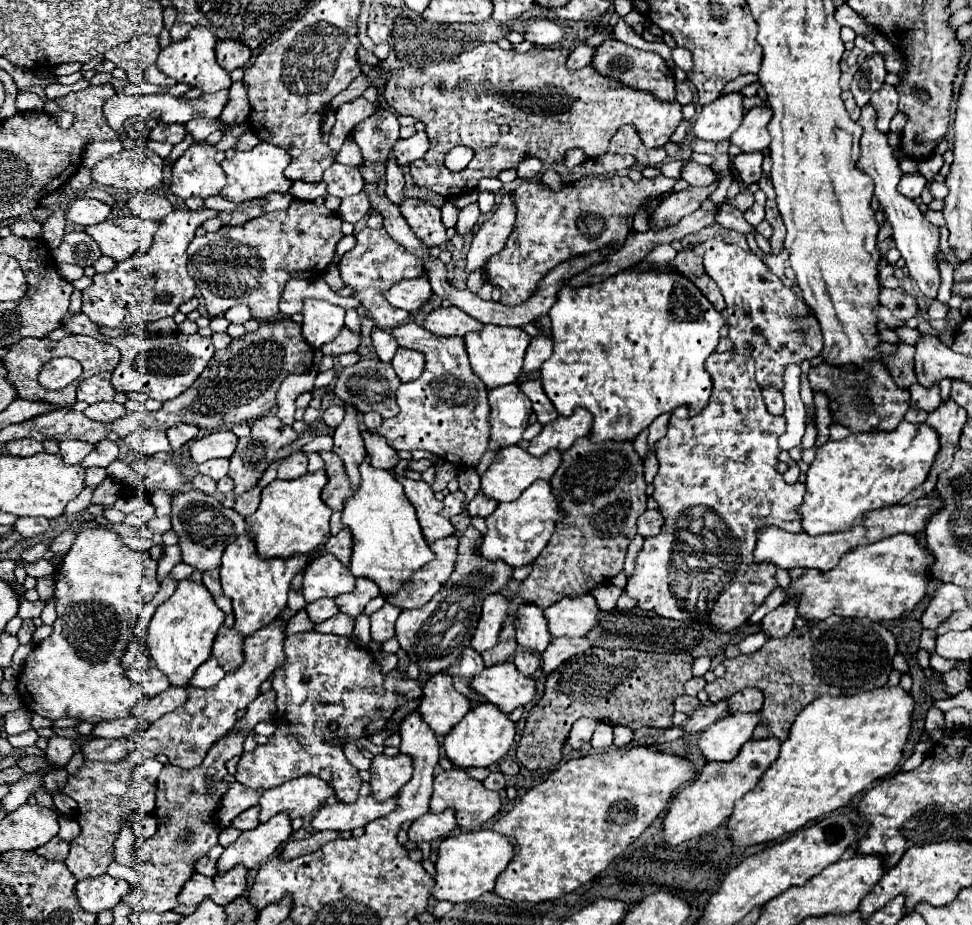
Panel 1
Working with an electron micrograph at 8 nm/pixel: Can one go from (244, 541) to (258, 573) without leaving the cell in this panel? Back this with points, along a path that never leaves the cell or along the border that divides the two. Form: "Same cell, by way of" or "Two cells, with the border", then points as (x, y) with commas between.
Same cell, by way of (247, 563)

